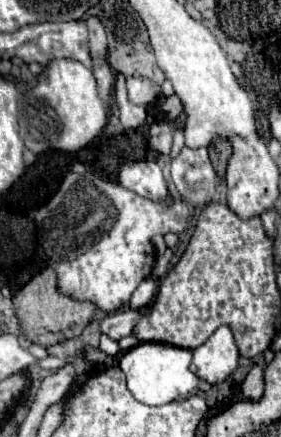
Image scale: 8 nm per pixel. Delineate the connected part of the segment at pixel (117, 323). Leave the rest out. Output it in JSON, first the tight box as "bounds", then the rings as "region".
{"bounds":[101,310,143,340],"region":[[[117,310],[113,314],[107,314],[101,320],[101,332],[111,336],[113,340],[121,340],[123,336],[129,336],[139,322],[143,310]]]}

